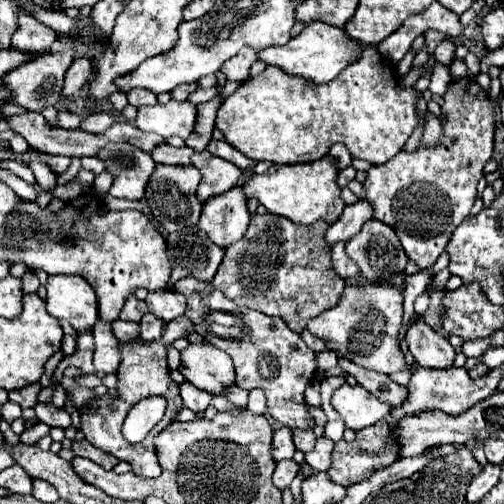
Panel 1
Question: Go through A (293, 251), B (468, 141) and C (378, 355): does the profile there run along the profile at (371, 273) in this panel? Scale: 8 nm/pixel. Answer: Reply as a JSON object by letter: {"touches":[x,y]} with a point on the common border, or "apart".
{"A":"apart","B":{"touches":[396,235]},"C":{"touches":[381,282]}}

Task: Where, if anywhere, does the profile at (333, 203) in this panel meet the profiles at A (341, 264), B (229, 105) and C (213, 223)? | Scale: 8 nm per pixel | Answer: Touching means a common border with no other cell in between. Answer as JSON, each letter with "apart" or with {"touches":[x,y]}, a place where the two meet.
{"A":"apart","B":{"touches":[284,164]},"C":{"touches":[244,194]}}

